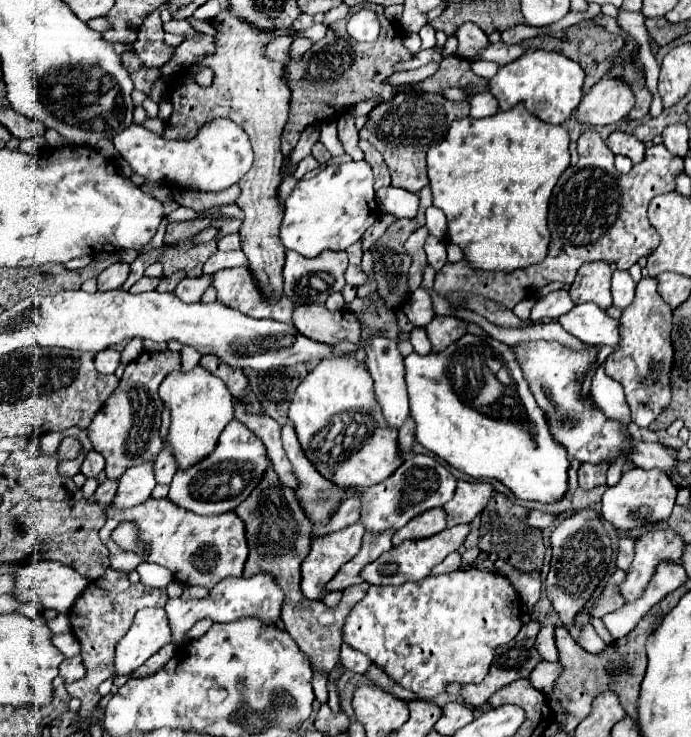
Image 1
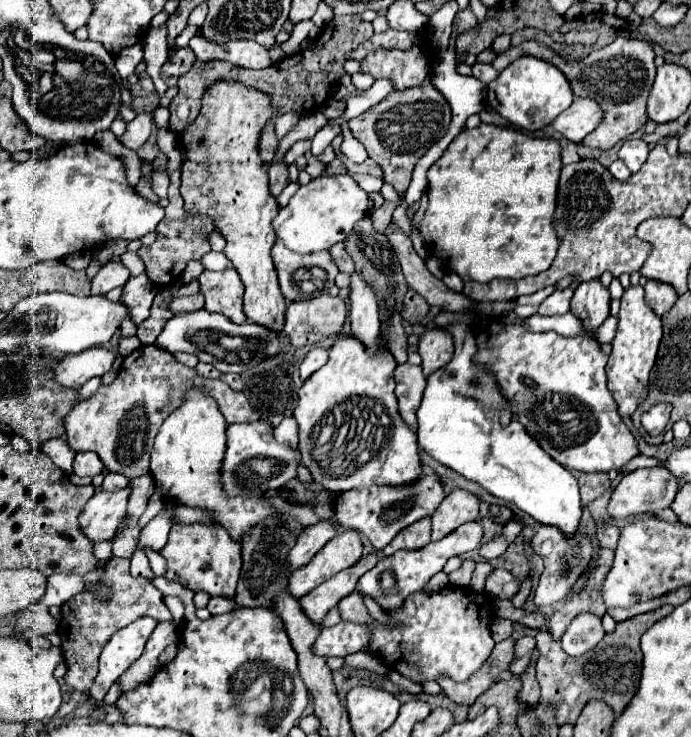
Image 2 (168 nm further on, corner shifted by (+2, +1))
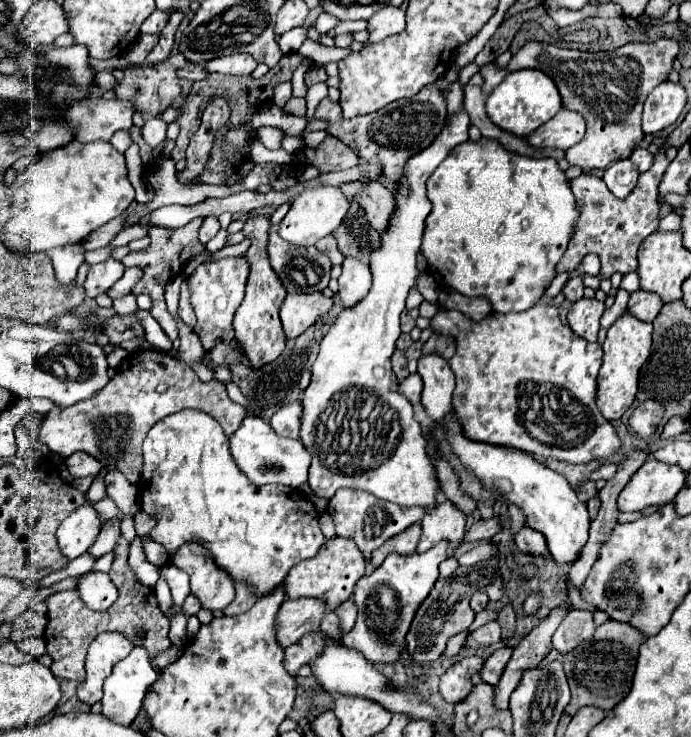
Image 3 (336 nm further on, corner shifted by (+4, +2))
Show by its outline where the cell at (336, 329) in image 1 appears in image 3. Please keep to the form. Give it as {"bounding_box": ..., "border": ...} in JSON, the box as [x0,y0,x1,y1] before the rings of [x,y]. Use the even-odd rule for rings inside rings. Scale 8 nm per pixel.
{"bounding_box":[281,294,333,338],"border":[[[287,294],[281,306],[281,322],[287,338],[297,338],[309,326],[317,322],[319,316],[327,314],[333,306],[333,298],[315,294]]]}

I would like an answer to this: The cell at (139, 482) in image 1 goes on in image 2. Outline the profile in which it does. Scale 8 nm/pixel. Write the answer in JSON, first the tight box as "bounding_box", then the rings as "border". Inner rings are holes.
{"bounding_box":[79,487,129,541],"border":[[[129,487],[115,493],[99,491],[87,501],[83,511],[79,513],[79,527],[89,541],[109,541],[115,535],[115,529],[123,513],[127,511],[129,493]]]}

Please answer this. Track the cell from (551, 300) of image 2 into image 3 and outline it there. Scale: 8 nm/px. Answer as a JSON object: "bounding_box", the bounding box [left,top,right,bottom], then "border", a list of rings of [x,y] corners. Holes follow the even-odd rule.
{"bounding_box":[563,278,583,302],"border":[[[569,278],[567,280],[567,284],[563,286],[563,296],[565,296],[565,300],[569,300],[569,302],[575,302],[575,300],[579,300],[579,298],[583,298],[583,282],[581,282],[581,278]]]}

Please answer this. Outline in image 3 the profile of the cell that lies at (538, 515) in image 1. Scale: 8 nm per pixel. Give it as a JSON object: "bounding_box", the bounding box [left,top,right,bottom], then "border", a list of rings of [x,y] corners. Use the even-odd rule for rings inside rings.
{"bounding_box":[459,542,497,566],"border":[[[481,542],[473,550],[463,554],[459,558],[459,564],[461,566],[473,566],[473,564],[477,564],[481,560],[489,560],[491,556],[495,556],[495,552],[497,552],[497,544],[495,542]]]}

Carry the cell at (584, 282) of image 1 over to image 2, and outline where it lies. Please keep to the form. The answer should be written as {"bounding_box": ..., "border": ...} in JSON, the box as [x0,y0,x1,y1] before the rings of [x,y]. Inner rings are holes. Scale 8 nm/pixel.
{"bounding_box":[571,281,609,331],"border":[[[583,281],[571,299],[571,313],[587,331],[595,331],[609,315],[609,299],[609,291],[601,281]]]}

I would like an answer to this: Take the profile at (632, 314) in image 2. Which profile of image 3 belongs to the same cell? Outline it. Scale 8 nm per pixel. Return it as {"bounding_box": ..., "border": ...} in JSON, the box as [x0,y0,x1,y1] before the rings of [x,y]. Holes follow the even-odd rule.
{"bounding_box":[597,310,653,420],"border":[[[625,310],[607,332],[607,340],[603,342],[603,364],[597,378],[597,406],[607,420],[621,418],[635,400],[639,370],[651,352],[651,330],[653,326],[649,322],[637,320],[629,310]]]}

